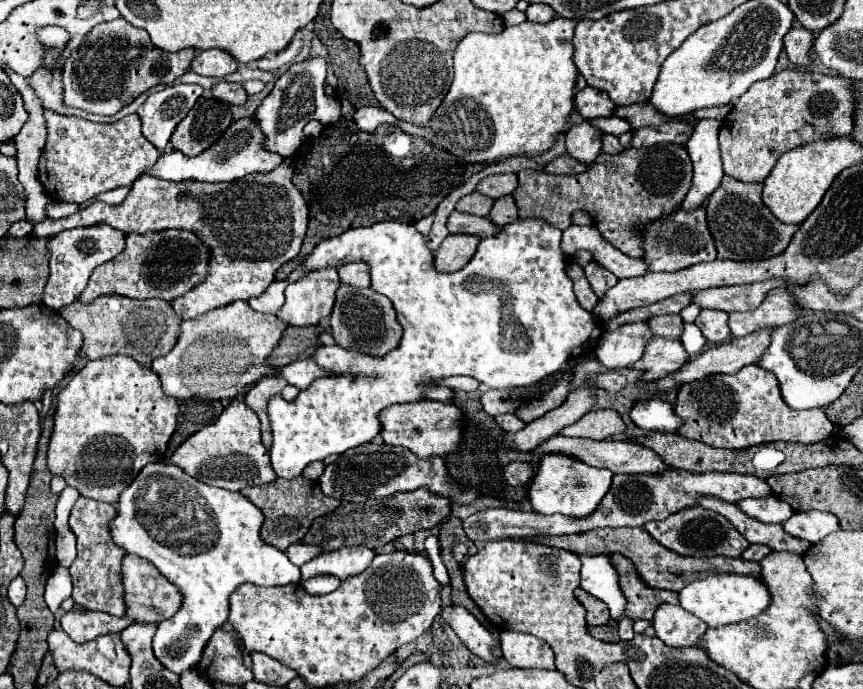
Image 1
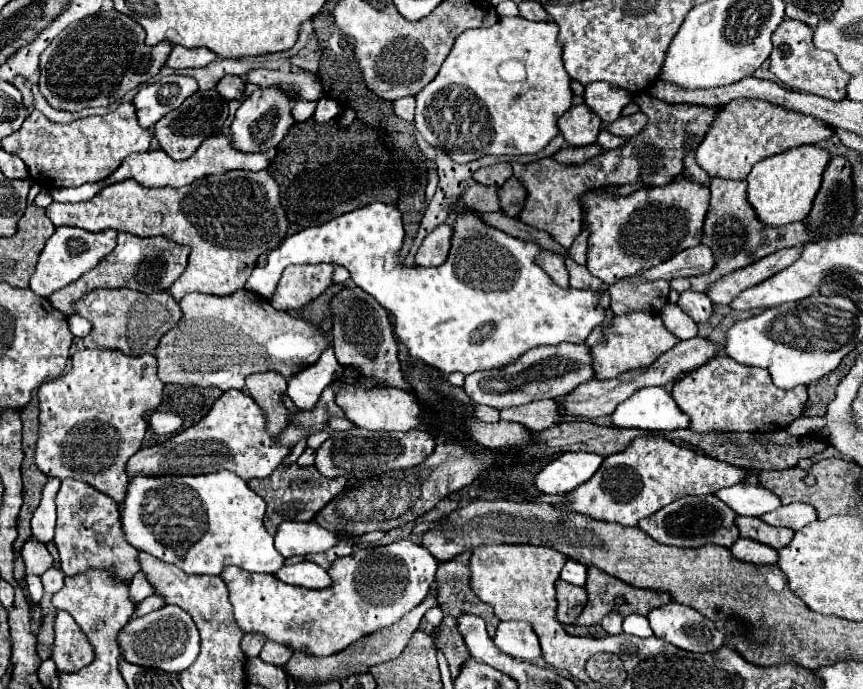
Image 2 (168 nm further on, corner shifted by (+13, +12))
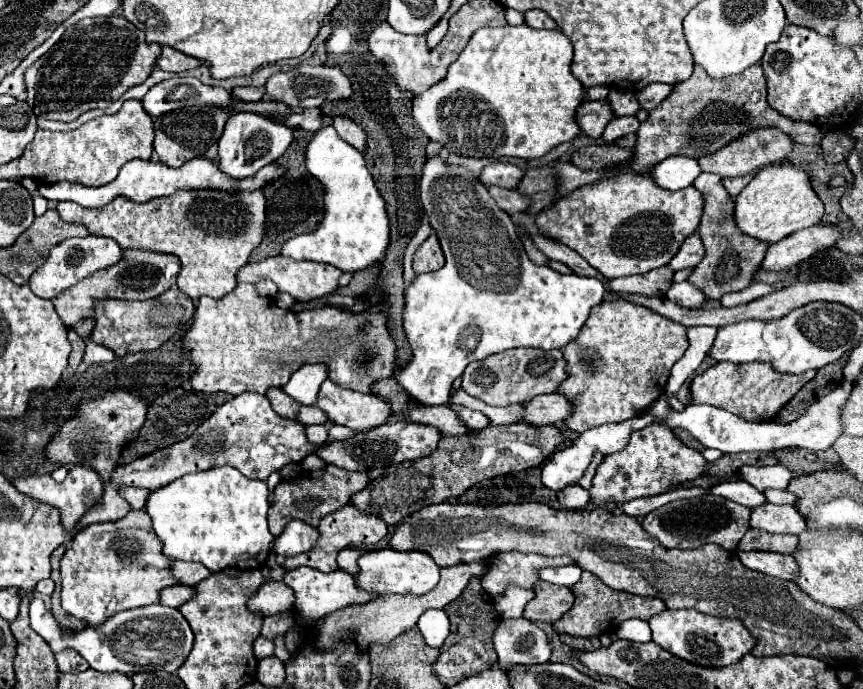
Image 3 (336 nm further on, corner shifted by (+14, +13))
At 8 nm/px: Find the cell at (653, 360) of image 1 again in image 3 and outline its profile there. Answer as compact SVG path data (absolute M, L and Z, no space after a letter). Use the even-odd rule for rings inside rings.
M620 299L602 301L590 311L578 337L562 349L568 377L560 383L556 393L570 399L574 405L572 413L564 419L564 427L570 431L582 433L586 429L592 429L604 423L620 423L620 421L644 415L648 407L660 397L660 393L664 395L670 369L684 355L686 349L688 349L688 337L686 337L684 325L664 319L646 307L632 305L630 301L620 301Z

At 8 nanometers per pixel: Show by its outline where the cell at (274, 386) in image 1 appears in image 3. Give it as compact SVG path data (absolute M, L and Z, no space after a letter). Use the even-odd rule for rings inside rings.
M268 389L266 393L268 401L272 403L272 409L280 415L280 417L286 417L286 419L294 419L298 409L300 409L300 403L294 401L292 397L288 397L282 389Z

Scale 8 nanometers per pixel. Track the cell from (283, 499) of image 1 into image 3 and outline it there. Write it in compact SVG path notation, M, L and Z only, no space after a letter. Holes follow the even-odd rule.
M328 465L322 471L302 473L292 483L280 481L278 487L274 489L274 505L268 511L270 533L274 537L278 537L292 519L300 519L300 521L304 521L312 527L318 527L322 517L326 517L328 513L348 505L352 495L362 491L364 485L368 485L368 483L370 483L368 473L364 473L364 471L346 471L346 469L340 469L340 467L334 467L334 465Z

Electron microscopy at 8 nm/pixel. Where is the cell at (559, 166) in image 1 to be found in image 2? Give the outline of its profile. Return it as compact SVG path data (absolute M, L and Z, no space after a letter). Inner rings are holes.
M589 144L589 146L581 146L581 148L563 146L559 152L553 154L553 160L561 162L561 164L583 164L585 160L597 156L599 152L603 152L603 148L597 144Z

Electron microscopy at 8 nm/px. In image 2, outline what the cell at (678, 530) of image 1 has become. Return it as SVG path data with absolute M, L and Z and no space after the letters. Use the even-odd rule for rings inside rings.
M709 494L709 496L685 496L685 498L679 498L671 504L667 504L665 508L657 510L649 518L643 518L639 522L639 528L661 544L683 546L683 548L699 548L705 544L719 544L719 546L729 548L739 538L739 530L733 522L735 516L737 514L713 494Z

